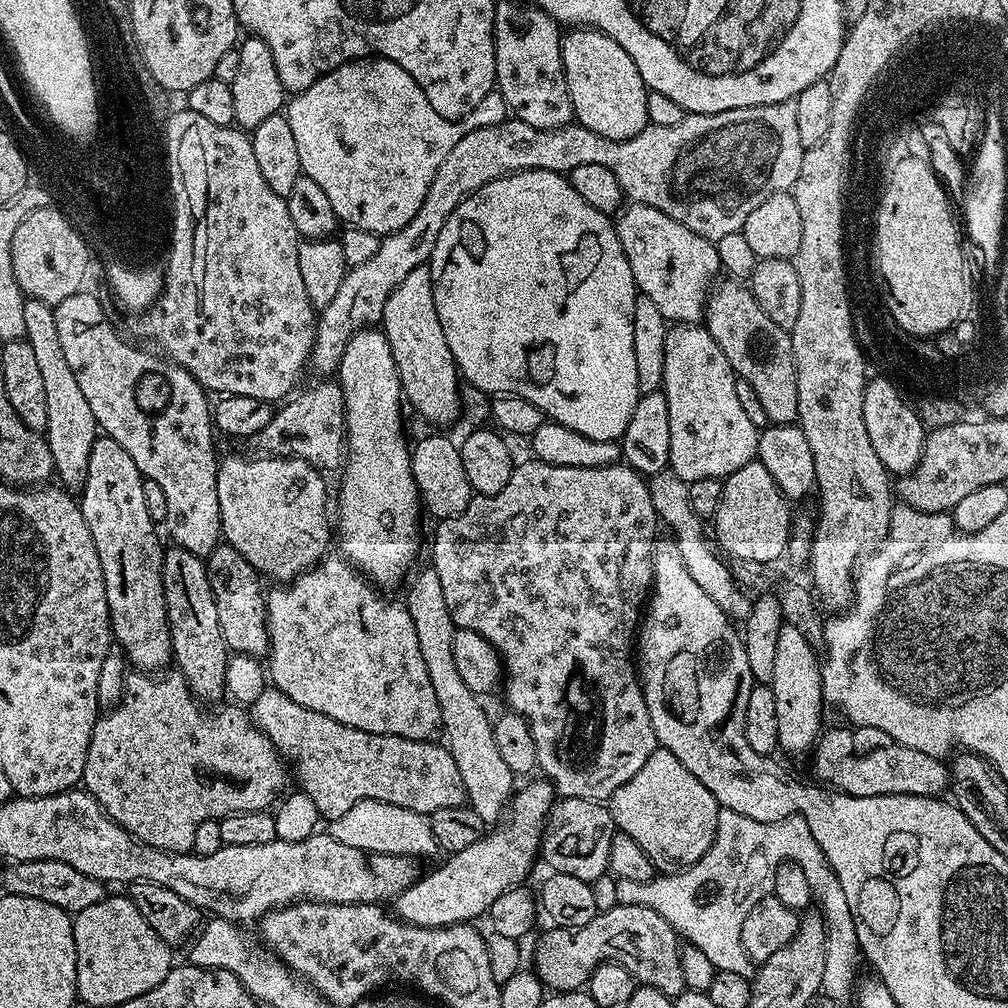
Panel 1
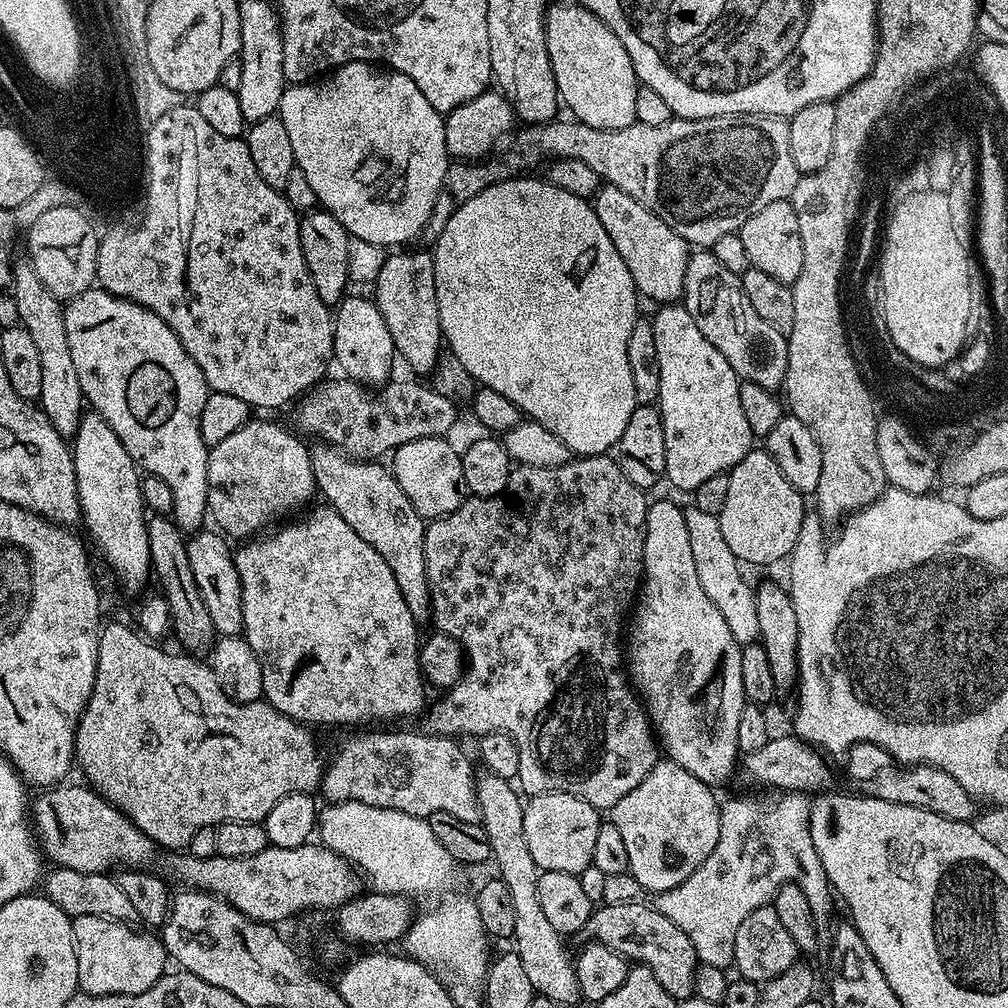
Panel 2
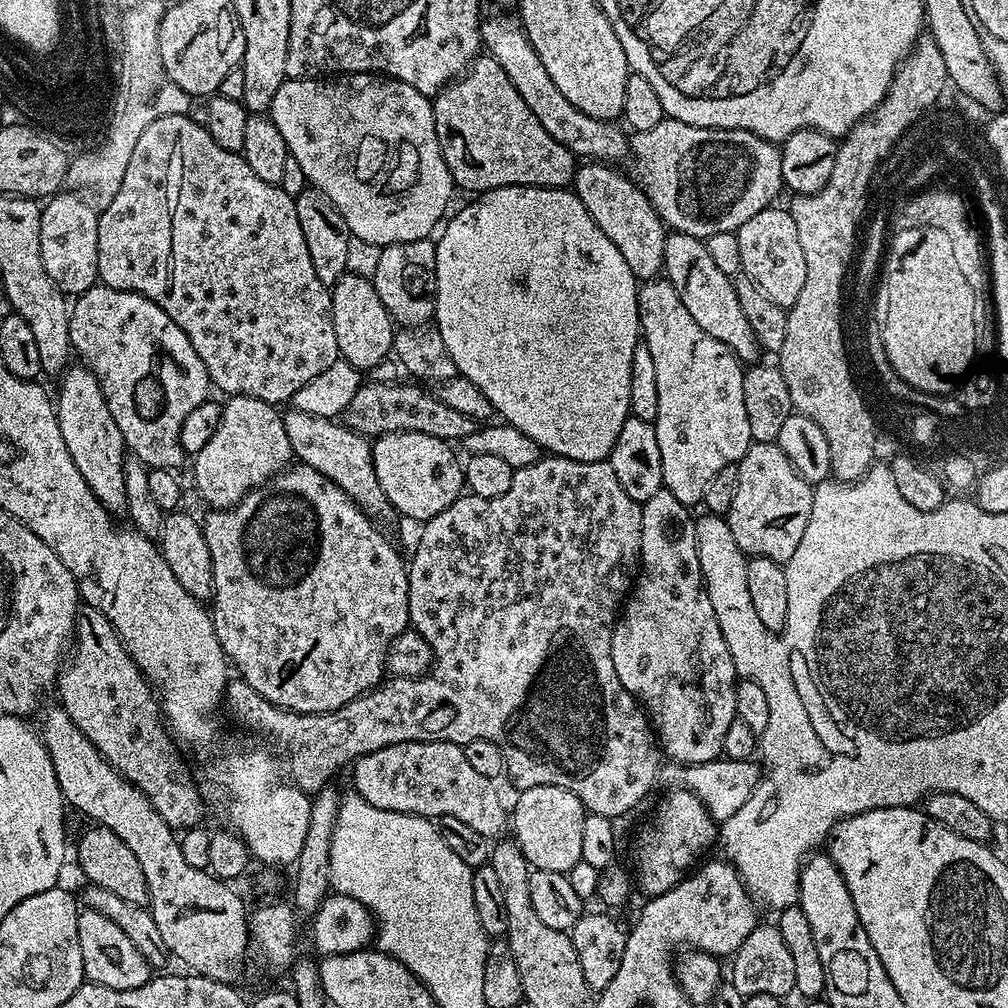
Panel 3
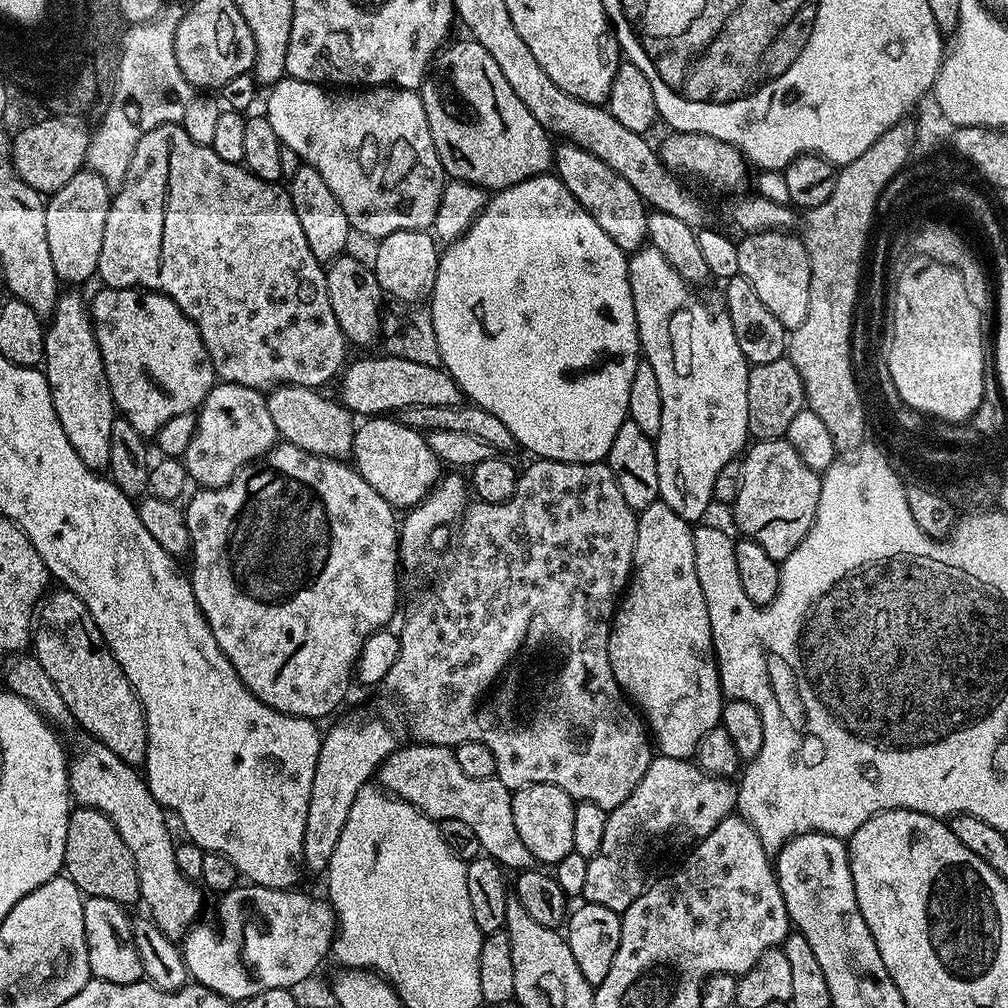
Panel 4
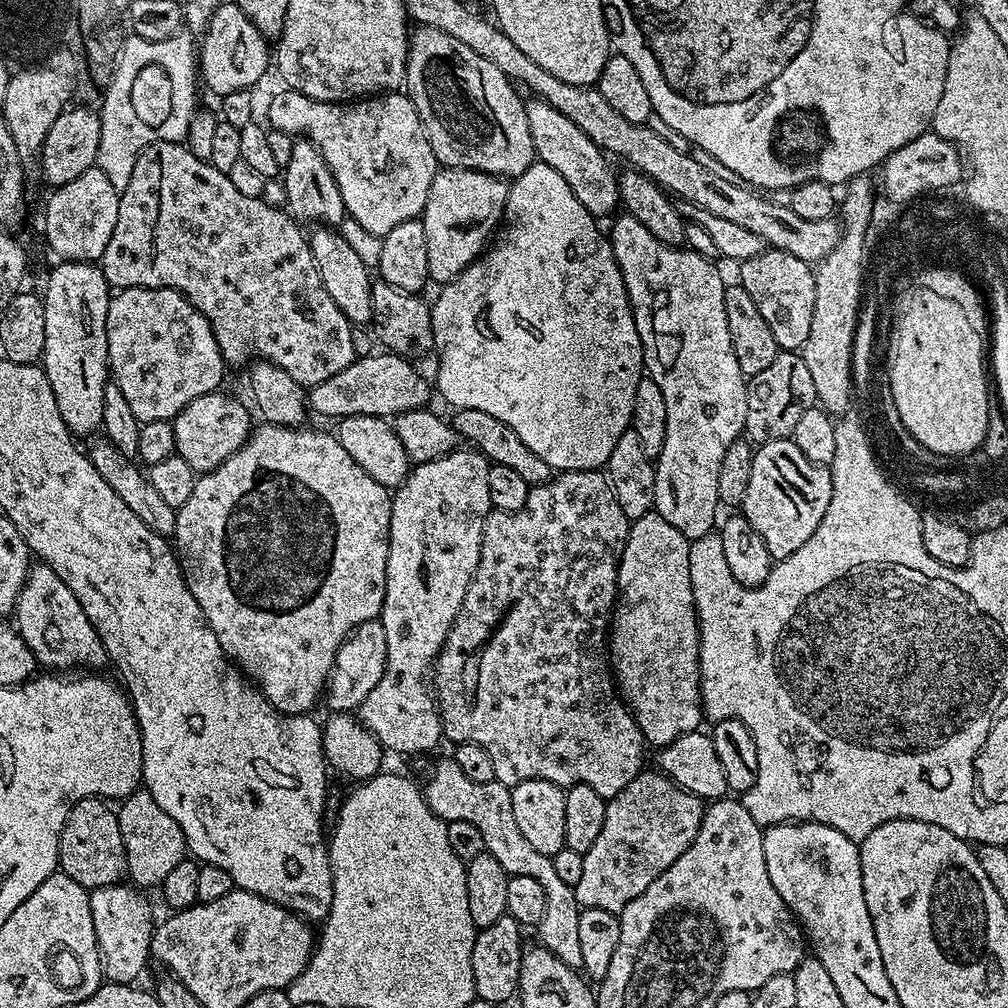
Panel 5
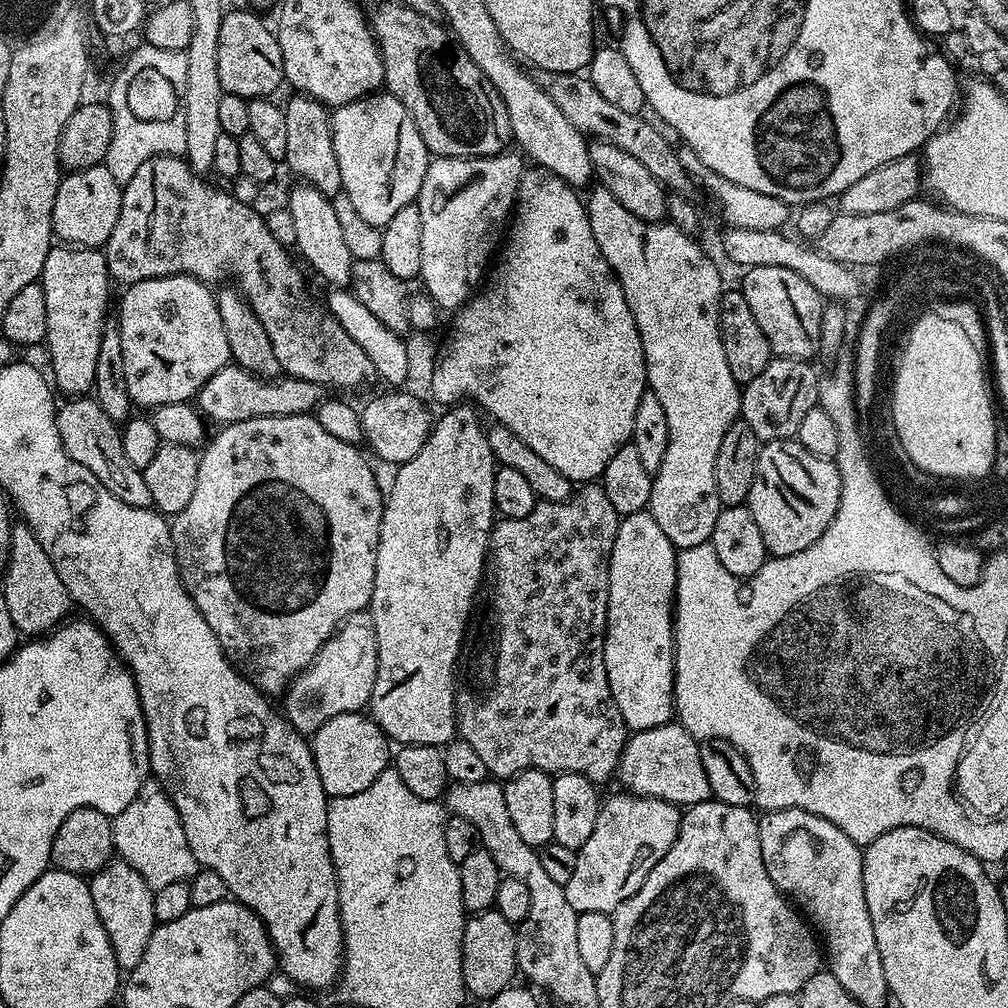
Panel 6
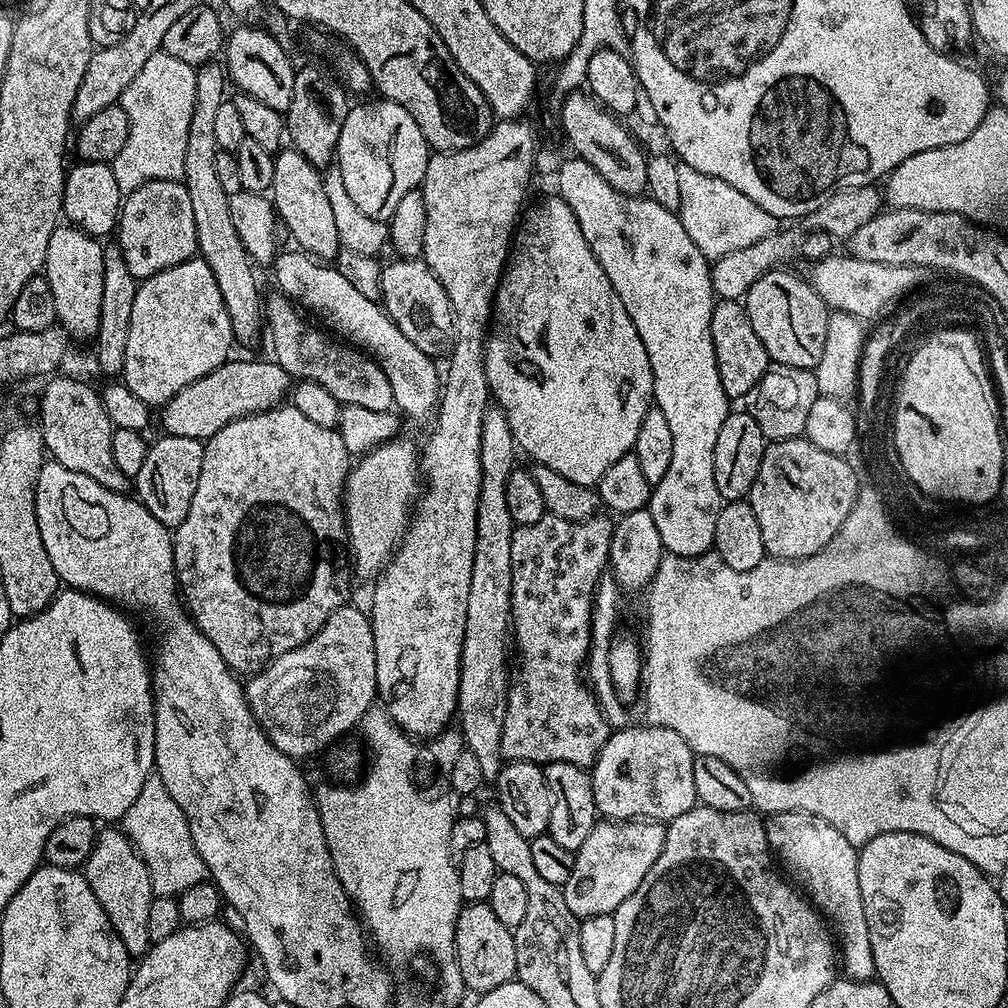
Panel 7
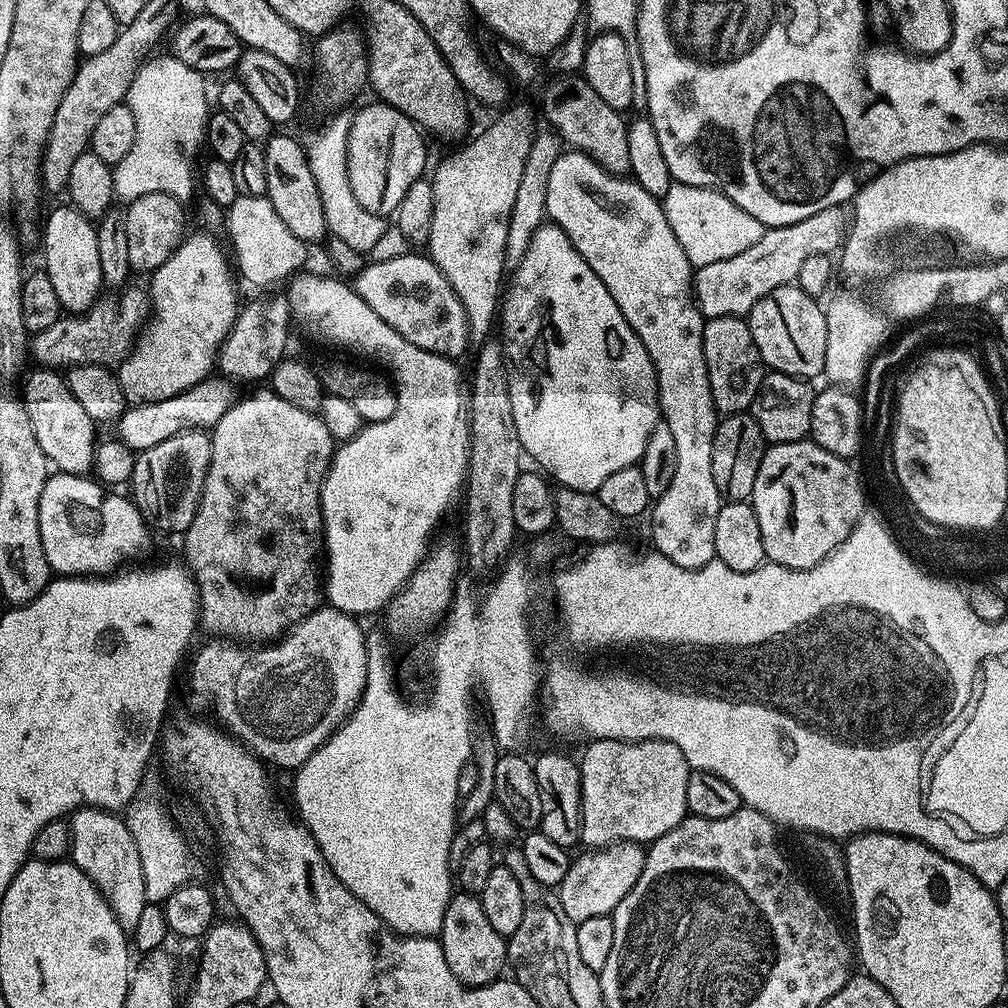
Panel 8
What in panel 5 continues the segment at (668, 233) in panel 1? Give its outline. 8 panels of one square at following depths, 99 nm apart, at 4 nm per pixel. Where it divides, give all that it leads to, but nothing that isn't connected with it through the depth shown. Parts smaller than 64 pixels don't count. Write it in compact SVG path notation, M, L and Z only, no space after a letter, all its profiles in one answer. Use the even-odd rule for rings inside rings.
M529 99L524 109L528 115L530 138L534 140L537 161L558 170L558 174L566 178L566 186L574 190L574 198L578 198L578 202L586 206L591 216L611 217L621 207L621 200L618 176L616 172L612 173L605 152L594 142L590 142L590 138L586 138L586 134L582 134L582 130L578 130L578 126L574 126L570 118L566 118L566 114L558 114L558 110L554 110L554 106L550 106L545 100Z

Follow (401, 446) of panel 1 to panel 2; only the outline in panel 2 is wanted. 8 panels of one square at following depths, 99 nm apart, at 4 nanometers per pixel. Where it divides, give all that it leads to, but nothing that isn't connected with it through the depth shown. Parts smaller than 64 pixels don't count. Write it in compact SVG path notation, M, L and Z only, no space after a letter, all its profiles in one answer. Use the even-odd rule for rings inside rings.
M345 295L335 309L332 354L347 379L359 380L365 386L380 386L393 375L392 360L396 356L396 347L390 338L390 330L386 330L386 318L382 318L375 299L352 295Z

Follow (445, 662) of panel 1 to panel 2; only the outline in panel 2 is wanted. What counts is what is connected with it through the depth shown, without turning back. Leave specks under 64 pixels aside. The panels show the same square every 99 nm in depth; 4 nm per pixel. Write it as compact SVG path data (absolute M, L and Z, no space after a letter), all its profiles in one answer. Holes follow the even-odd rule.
M313 443L308 457L319 495L324 495L330 507L346 518L350 530L358 533L362 542L370 542L370 546L382 554L386 566L390 566L398 581L402 598L406 598L406 606L410 606L412 617L417 622L427 621L432 614L432 591L426 574L426 521L414 506L410 506L410 498L402 494L402 486L398 486L396 477L385 465L383 468L383 463L354 460L333 444ZM484 772L476 778L476 797L480 807L480 823L486 830L486 838L490 838L492 860L500 871L497 872L498 879L506 882L506 890L510 890L510 899L514 905L514 934L511 939L516 943L514 951L518 958L522 958L522 966L530 977L533 993L550 998L557 1006L579 1001L581 995L576 966L570 952L568 956L565 937L554 930L554 926L550 926L538 902L538 878L541 871L530 850L526 850L526 834L522 830L525 801L521 793L509 781Z

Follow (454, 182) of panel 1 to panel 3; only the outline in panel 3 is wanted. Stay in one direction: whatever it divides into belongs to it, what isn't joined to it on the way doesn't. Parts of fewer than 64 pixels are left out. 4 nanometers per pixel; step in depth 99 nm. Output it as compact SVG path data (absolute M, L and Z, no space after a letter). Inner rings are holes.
M665 118L651 130L635 133L630 140L631 175L654 206L654 210L673 232L707 238L710 234L735 232L742 222L754 218L758 210L769 207L785 187L781 149L775 143L741 128L690 126Z

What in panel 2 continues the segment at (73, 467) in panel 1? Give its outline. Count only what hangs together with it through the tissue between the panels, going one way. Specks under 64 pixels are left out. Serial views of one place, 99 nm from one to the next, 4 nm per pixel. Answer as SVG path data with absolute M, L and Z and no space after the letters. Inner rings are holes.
M16 262L12 265L12 293L18 306L19 327L30 330L30 338L38 349L42 366L42 394L38 401L40 407L50 418L54 430L65 438L76 434L76 425L86 408L82 390L78 386L78 374L74 371L74 361L70 358L70 345L66 343L66 322L64 321L64 304L34 274L31 264Z

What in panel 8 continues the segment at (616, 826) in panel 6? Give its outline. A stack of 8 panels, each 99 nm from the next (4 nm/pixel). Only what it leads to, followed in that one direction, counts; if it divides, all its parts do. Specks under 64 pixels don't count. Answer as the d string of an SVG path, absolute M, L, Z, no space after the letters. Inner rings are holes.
M617 842L590 855L592 856L582 860L573 859L569 863L566 878L560 883L558 889L562 910L566 910L566 918L570 918L576 925L586 922L586 918L598 918L599 916L609 915L616 909L618 902L622 902L622 898L626 898L626 894L630 894L634 882L642 874L646 852L643 847L637 844Z

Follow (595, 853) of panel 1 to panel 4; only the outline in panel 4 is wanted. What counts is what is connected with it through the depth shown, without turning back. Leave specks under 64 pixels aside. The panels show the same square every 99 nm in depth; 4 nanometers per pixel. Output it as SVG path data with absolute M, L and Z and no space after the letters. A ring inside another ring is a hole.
M531 784L517 788L512 792L512 809L514 826L518 826L518 838L526 842L526 850L530 850L533 861L544 866L554 866L572 852L576 804L566 794L566 790L553 784Z

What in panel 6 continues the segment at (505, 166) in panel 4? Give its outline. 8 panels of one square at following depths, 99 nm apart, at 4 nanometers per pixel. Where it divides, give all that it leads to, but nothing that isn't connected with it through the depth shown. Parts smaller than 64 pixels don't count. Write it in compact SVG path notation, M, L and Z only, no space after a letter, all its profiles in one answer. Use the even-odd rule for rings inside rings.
M392 2L378 5L370 23L384 63L383 87L408 108L433 157L497 156L513 143L506 102L439 19Z

